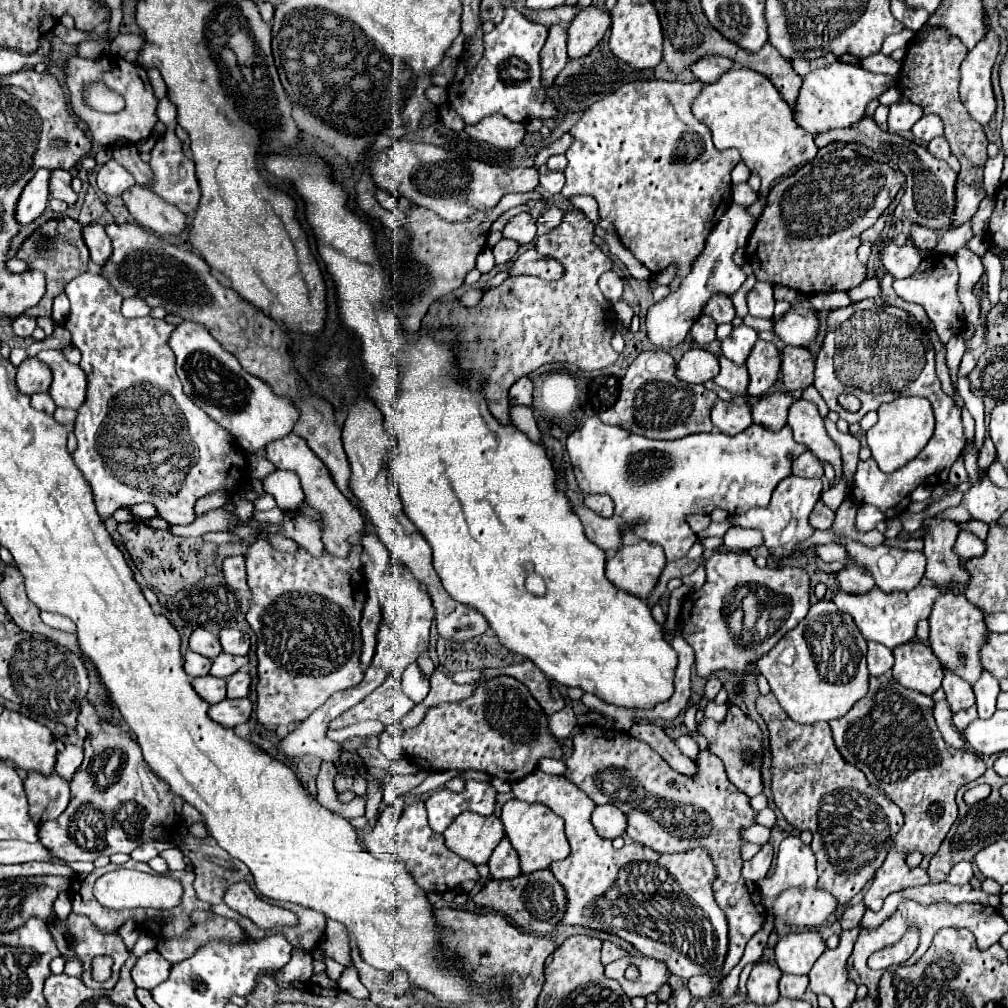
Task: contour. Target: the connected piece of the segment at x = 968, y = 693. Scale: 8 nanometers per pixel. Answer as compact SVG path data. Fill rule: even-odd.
M952 669L944 671L944 681L942 681L942 689L946 693L946 701L950 703L950 709L956 713L960 709L968 709L975 705L975 695L972 691L972 685L968 685L968 681L964 681L962 677L956 677L956 673L952 673Z

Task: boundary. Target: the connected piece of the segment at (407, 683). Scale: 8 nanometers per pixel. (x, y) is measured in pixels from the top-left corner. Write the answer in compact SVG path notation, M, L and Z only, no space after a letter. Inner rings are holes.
M412 663L406 667L404 675L402 675L402 689L404 693L414 701L414 703L420 703L424 701L424 697L428 695L428 689L430 689L430 683L428 679L424 679L424 675L420 673L418 665Z

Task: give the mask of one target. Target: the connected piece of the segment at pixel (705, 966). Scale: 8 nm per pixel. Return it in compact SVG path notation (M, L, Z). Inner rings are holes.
M536 769L528 779L512 783L512 793L520 801L542 803L564 819L566 837L570 841L572 851L566 859L556 861L548 867L566 891L568 905L562 917L562 925L582 925L594 931L618 935L642 955L666 961L670 971L682 979L690 979L694 975L704 973L720 973L720 969L724 967L724 957L728 953L728 921L724 917L724 911L718 909L712 893L716 867L712 865L712 859L708 857L706 849L664 855L644 845L632 843L616 851L612 847L612 841L598 837L590 823L594 803L568 779L562 779L558 775L546 775L540 769Z

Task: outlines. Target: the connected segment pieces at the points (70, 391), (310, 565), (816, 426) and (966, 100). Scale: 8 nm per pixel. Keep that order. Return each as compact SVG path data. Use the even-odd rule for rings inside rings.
M42 351L40 361L44 361L52 373L54 381L50 385L50 395L58 407L78 409L86 401L86 373L66 361L62 351Z
M258 535L244 557L248 587L252 591L252 605L246 613L246 621L258 637L256 719L266 729L286 727L290 721L304 721L332 693L354 687L364 679L364 669L360 667L360 617L364 607L364 589L360 581L362 545L352 545L348 557L336 557L328 551L324 551L320 557L312 557L304 547L298 547L298 551L290 555L276 551L266 535ZM290 671L310 671L314 675L292 675ZM306 677L314 677L312 689L308 689L308 685L304 683Z
M796 399L796 403L790 407L788 425L794 431L794 441L808 447L810 453L814 453L820 461L832 463L836 475L842 475L842 455L840 447L828 437L824 419L818 413L818 407L810 401Z
M984 13L984 19L986 19L986 35L982 37L982 41L978 41L978 45L974 49L968 51L968 55L966 55L966 59L964 59L962 67L960 67L960 101L964 103L964 107L968 109L968 113L982 127L988 125L988 121L992 119L992 115L996 111L996 101L994 101L994 93L992 93L990 75L992 75L992 67L994 67L994 61L996 61L998 51L1000 51L1000 37L992 29L988 13Z

